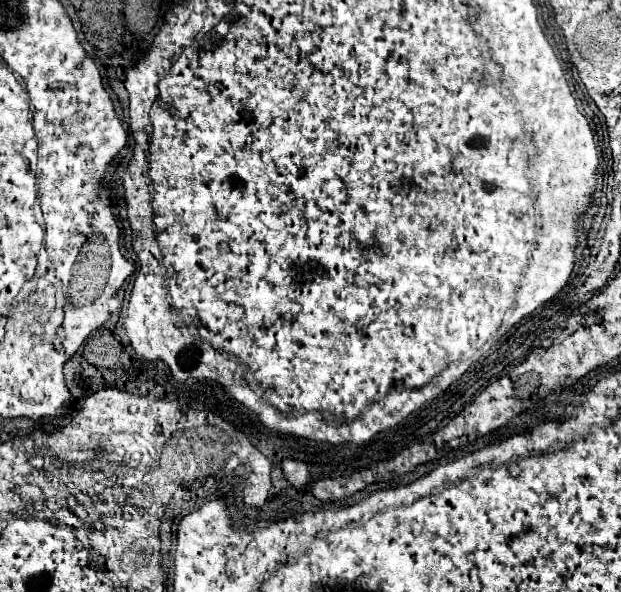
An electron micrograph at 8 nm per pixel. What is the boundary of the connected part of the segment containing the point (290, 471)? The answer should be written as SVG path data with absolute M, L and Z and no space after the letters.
M284 457L282 459L282 471L284 471L286 479L296 489L300 489L300 487L304 487L308 483L308 469L306 469L306 465L302 461L296 461L292 457Z

